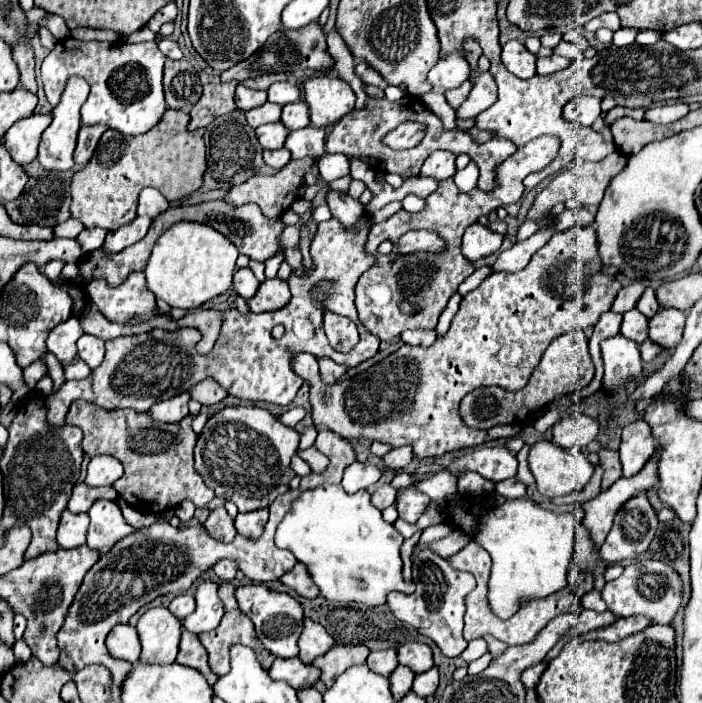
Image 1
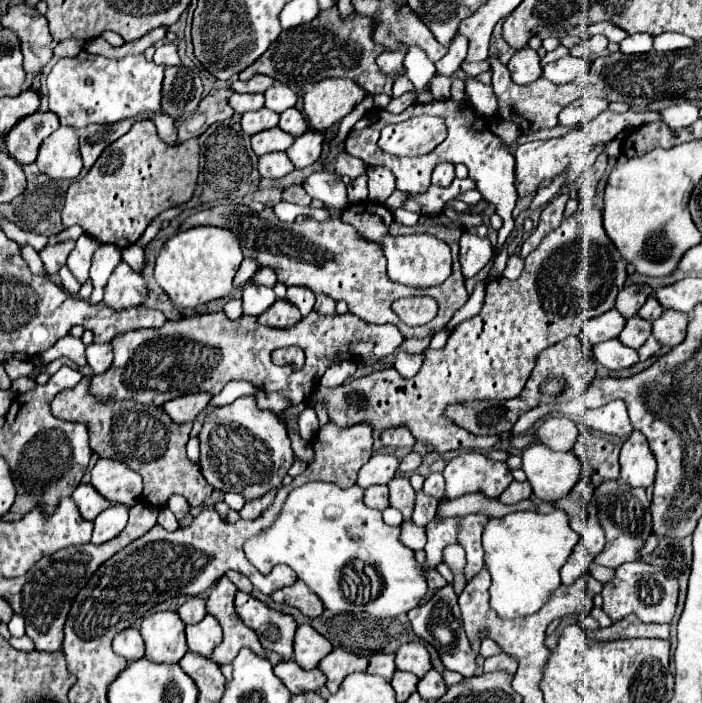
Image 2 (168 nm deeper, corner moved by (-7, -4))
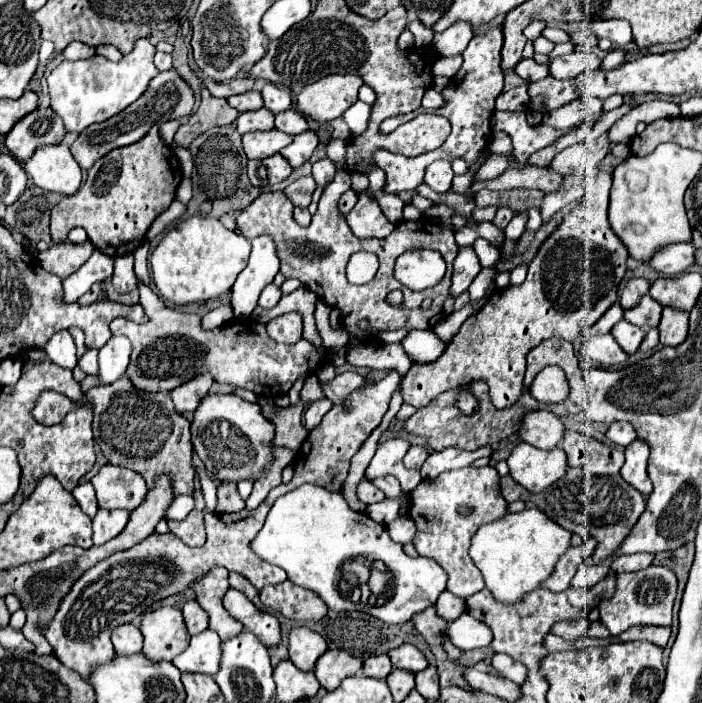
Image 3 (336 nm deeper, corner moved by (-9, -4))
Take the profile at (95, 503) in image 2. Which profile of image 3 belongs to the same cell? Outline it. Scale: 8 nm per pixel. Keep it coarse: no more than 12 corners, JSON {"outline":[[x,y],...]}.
{"outline":[[91,483],[73,489],[79,507],[93,517],[97,513],[95,489]]}

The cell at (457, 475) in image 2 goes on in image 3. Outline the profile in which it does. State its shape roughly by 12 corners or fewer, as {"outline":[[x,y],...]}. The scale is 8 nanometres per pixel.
{"outline":[[489,465],[409,493],[413,545],[467,599],[485,587],[467,553],[507,503]]}

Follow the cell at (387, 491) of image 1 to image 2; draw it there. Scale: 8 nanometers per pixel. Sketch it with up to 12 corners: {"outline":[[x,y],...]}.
{"outline":[[387,485],[365,489],[365,505],[373,509],[389,507]]}

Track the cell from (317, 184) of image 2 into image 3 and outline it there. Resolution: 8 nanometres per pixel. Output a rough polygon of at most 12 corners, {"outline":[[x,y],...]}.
{"outline":[[329,157],[313,163],[317,185],[329,185],[337,167]]}

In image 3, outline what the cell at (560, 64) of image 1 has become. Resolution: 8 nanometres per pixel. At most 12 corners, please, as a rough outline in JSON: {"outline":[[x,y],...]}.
{"outline":[[573,51],[549,63],[555,79],[573,79],[597,69],[601,59],[593,51]]}

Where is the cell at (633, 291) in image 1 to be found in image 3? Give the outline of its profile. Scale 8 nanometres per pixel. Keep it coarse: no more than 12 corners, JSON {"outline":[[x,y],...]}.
{"outline":[[629,279],[619,303],[631,309],[649,291],[647,279]]}

